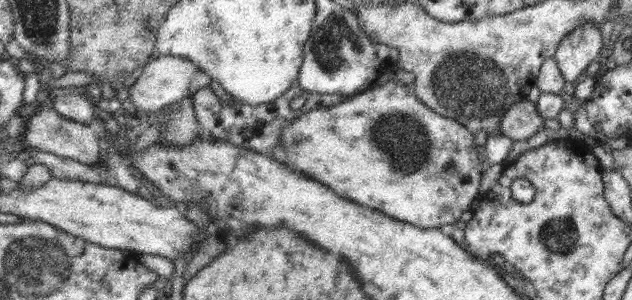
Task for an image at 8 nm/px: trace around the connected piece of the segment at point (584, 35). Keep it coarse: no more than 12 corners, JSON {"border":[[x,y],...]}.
{"border":[[587,22],[552,57],[565,83],[598,59],[600,30]]}

